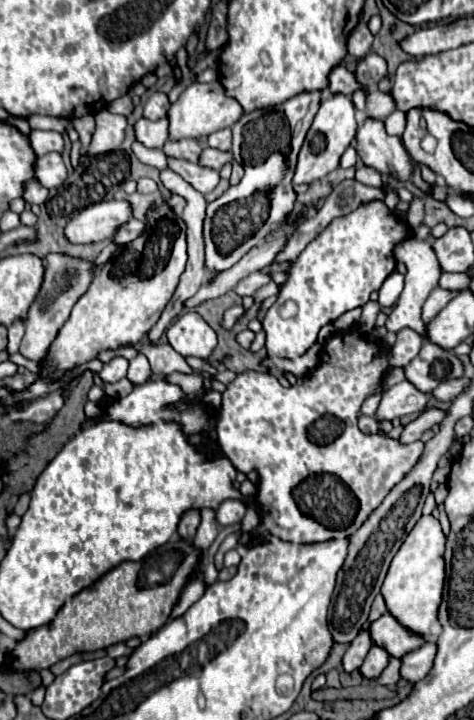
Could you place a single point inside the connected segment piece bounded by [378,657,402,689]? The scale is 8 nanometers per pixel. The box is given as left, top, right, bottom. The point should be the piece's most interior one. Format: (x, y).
(391, 676)

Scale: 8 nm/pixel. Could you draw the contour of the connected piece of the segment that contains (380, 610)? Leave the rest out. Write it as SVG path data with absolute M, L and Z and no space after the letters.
M378 594L375 597L370 611L371 612L370 612L368 621L362 626L362 629L360 629L360 632L368 629L371 622L377 620L378 618L380 618L382 615L384 615L387 612L387 607L386 607L384 598L381 594Z

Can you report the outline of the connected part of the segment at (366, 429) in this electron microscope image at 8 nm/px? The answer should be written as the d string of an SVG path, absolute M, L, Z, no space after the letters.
M362 415L362 417L358 419L358 427L360 427L360 431L366 433L366 435L374 435L374 433L378 433L378 421L376 421L374 417L366 417L366 415Z

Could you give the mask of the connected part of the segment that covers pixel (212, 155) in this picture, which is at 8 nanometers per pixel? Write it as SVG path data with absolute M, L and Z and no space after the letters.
M206 147L206 149L202 151L202 161L200 161L200 165L220 171L226 163L232 163L232 161L234 161L234 157L232 157L230 151L220 151L220 149Z

